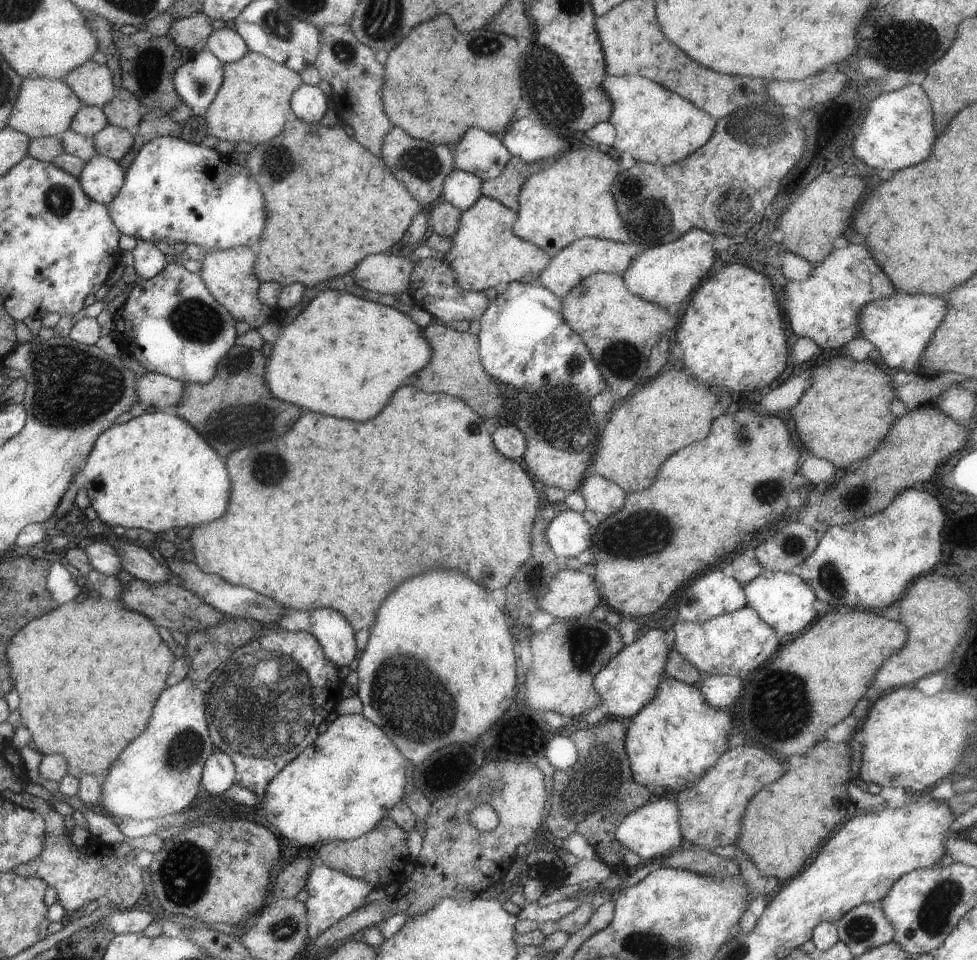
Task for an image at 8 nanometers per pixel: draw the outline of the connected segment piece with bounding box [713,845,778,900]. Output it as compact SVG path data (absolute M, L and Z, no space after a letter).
M736 845L718 846L713 852L736 861L742 876L745 878L745 883L749 888L750 900L754 900L762 895L767 896L768 898L776 890L778 884L769 882L769 880L760 875L755 864L740 847L737 847Z

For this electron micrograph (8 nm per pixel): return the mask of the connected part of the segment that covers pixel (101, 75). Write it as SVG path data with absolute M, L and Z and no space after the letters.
M95 61L75 68L67 76L66 82L80 95L86 105L105 107L110 104L119 91L114 82L114 72L110 66Z

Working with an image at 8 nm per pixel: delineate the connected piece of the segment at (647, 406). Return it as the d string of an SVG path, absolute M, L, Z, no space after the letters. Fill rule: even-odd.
M686 370L662 372L652 380L652 384L644 385L624 400L618 400L618 405L612 412L614 416L608 420L604 428L599 454L592 464L592 474L615 481L627 493L646 490L648 486L652 486L658 470L661 470L668 456L672 456L674 452L692 442L698 443L699 440L706 439L714 422L712 408L716 402L718 398L708 388L700 386Z

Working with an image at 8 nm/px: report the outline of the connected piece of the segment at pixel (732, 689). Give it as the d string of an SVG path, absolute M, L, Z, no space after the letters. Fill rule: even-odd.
M709 675L698 687L709 705L714 708L730 706L742 692L742 680L730 675Z

